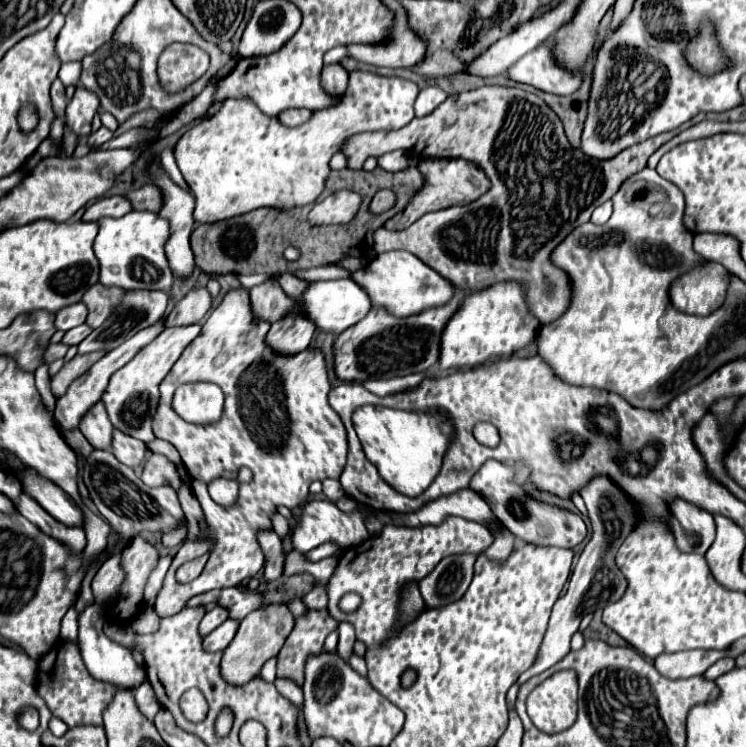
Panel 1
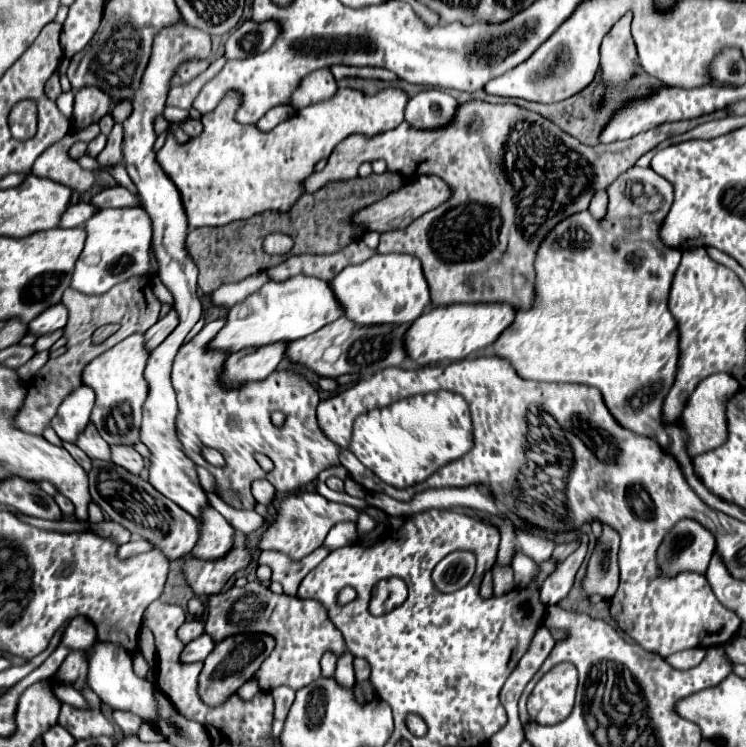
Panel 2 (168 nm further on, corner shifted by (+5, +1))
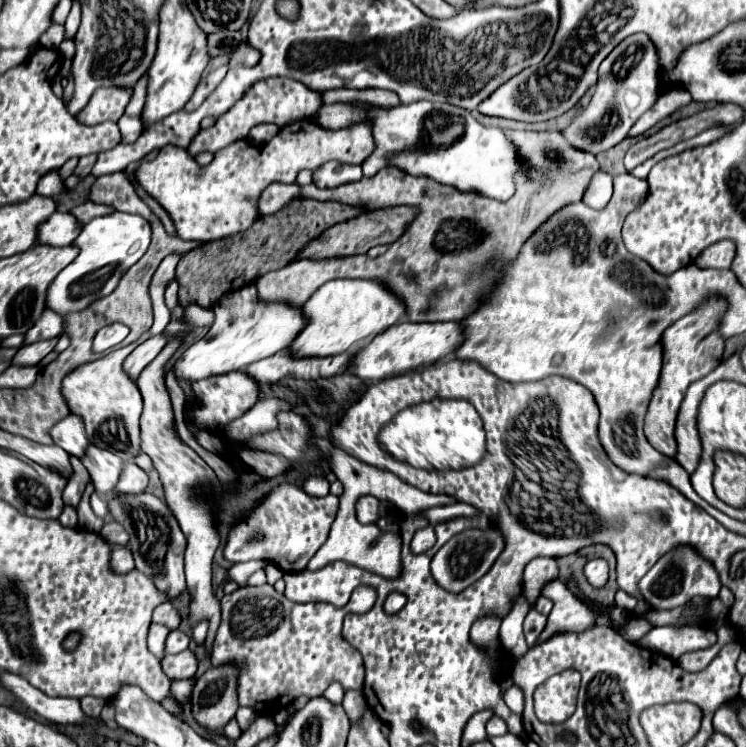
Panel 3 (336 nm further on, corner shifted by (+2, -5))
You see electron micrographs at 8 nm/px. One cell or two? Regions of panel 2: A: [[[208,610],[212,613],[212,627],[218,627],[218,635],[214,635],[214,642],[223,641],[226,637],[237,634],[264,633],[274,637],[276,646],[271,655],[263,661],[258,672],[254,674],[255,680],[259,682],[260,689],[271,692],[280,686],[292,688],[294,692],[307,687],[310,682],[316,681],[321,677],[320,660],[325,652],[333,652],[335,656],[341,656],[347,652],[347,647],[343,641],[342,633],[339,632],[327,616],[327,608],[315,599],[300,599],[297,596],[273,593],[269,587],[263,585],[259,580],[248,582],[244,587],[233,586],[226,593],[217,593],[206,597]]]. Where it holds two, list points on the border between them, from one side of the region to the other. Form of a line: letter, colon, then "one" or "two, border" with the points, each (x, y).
A: one

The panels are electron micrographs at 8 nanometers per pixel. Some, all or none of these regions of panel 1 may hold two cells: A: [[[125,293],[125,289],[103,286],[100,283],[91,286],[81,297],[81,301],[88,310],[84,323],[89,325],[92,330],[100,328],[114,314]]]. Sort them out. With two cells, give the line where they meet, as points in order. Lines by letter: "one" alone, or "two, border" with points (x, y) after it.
A: one

